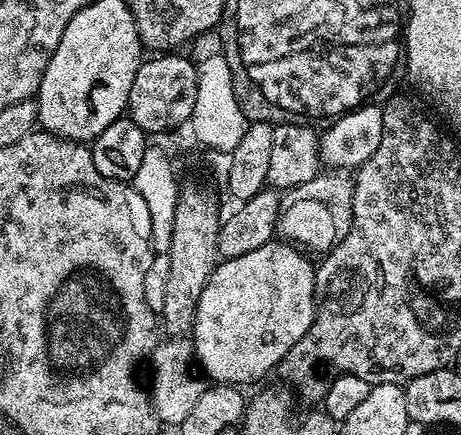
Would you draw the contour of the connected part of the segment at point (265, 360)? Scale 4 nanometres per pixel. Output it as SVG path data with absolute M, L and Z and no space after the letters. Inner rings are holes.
M273 241L262 245L262 249L254 249L254 253L225 259L217 266L206 289L202 289L202 297L198 297L198 309L190 332L195 362L209 380L212 378L220 385L256 383L263 375L271 371L273 374L286 353L302 341L310 329L317 304L316 267L307 258L311 259L287 241Z

